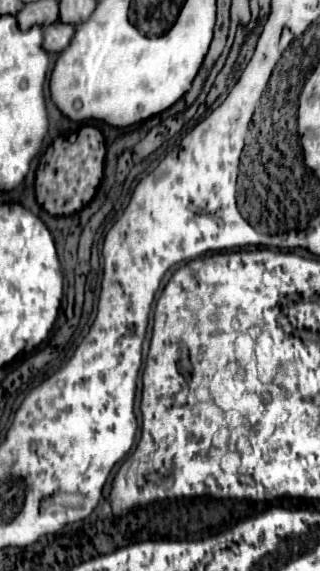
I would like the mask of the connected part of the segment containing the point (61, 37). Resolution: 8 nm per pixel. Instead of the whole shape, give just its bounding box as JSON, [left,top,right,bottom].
[43,22,75,54]

